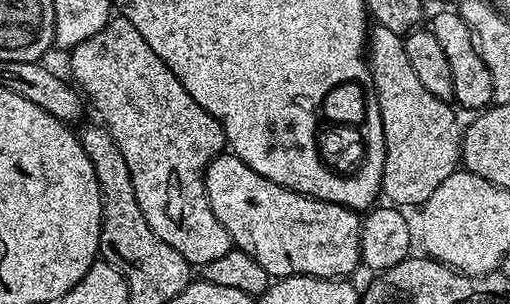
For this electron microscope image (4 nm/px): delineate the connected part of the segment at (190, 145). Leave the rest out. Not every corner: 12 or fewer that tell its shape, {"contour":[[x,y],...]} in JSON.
{"contour":[[122,16],[70,52],[138,208],[193,267],[233,249],[224,130]]}

